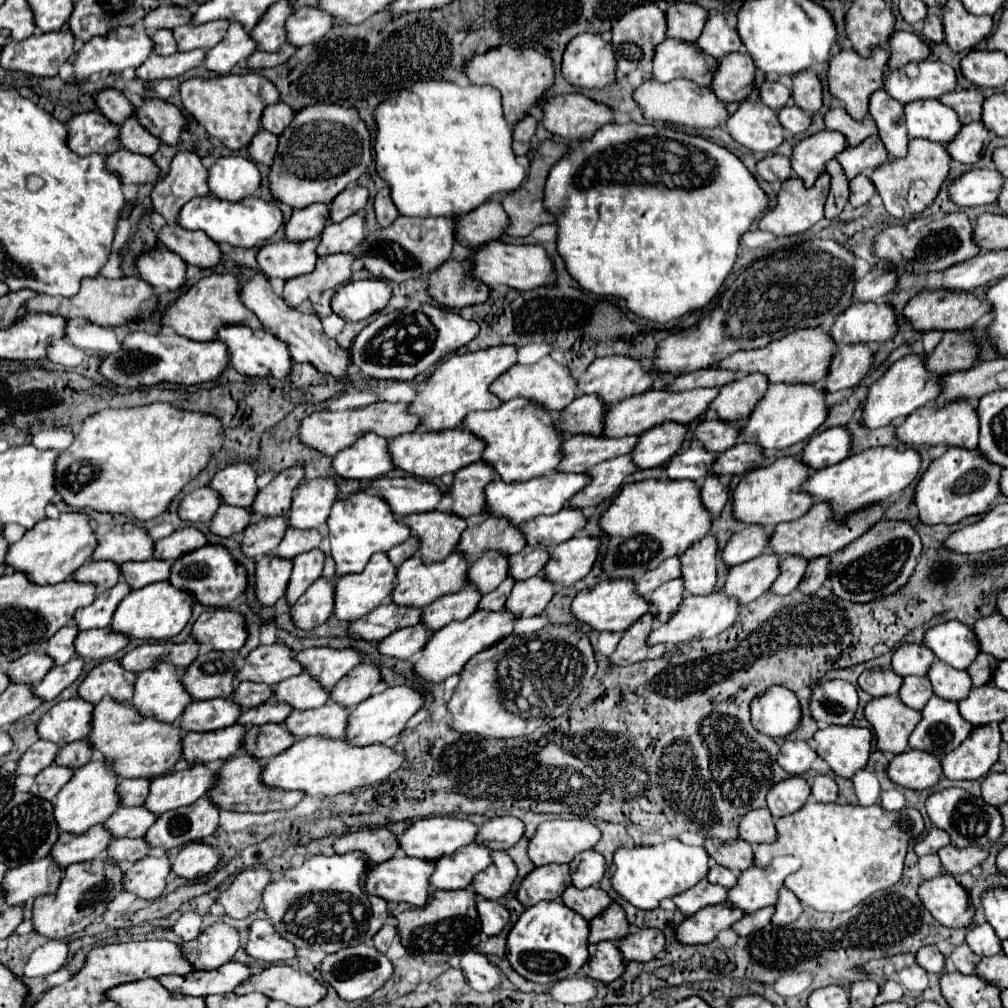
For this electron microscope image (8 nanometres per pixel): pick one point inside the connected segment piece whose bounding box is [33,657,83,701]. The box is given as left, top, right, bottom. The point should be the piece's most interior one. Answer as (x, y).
(60, 678)

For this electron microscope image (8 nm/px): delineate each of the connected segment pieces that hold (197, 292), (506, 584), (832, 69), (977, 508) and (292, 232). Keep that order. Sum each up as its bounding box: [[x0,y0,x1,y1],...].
[[163,275,263,341],[477,577,515,611],[829,47,889,119],[913,447,1001,525],[285,203,329,241]]

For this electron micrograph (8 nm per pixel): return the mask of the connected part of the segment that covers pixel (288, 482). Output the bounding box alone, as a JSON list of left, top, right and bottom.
[251,465,303,517]

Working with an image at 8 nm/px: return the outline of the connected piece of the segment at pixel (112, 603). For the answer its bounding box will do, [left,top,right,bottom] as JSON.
[73,581,129,629]

